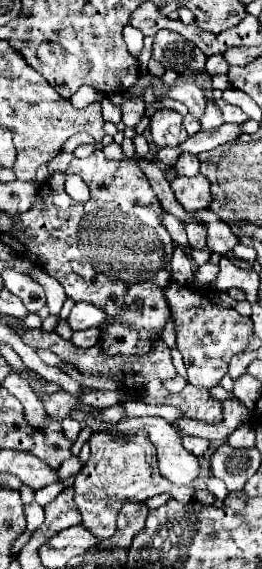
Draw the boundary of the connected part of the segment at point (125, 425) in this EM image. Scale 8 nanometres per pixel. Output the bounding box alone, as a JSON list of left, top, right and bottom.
[108,417,200,485]

